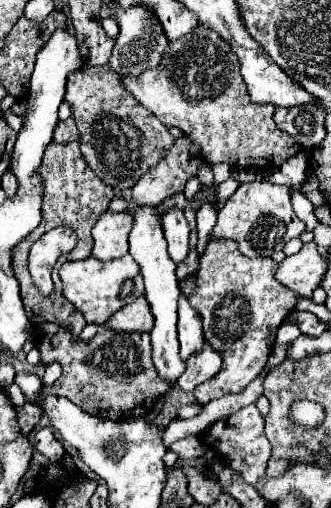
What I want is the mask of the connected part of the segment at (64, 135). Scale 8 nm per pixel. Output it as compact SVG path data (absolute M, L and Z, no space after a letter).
M67 119L67 121L59 121L57 123L57 129L55 129L55 137L53 137L55 143L71 143L71 141L81 141L81 133L75 125L73 119Z

